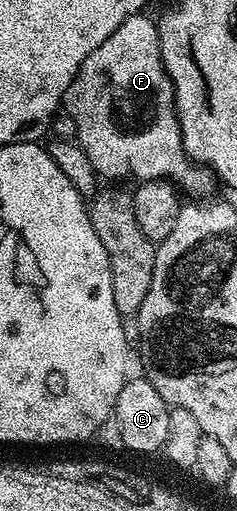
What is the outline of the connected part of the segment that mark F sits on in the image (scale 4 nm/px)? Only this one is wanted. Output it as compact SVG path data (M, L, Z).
M146 16L124 19L124 23L120 23L120 27L116 27L116 31L112 31L112 35L108 35L92 55L88 55L88 59L84 59L76 79L72 79L66 92L64 113L74 120L74 129L78 132L76 141L91 159L99 178L135 177L138 183L169 179L179 190L206 193L212 182L211 174L195 164L182 145L182 125L174 103L174 85L162 62L158 27L153 16Z

